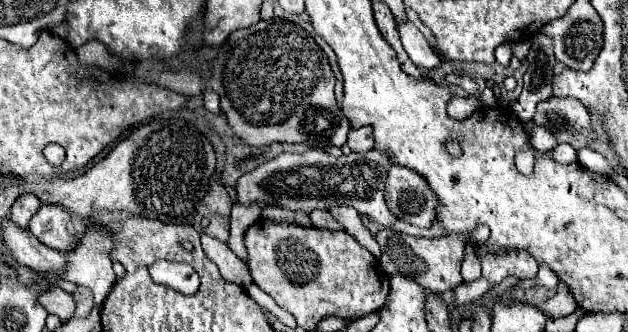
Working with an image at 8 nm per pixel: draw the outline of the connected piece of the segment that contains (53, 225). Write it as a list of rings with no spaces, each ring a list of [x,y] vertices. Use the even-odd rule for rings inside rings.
[[[41,206],[29,222],[31,234],[45,246],[57,252],[71,252],[77,246],[77,232],[71,222],[71,214],[57,206]]]

